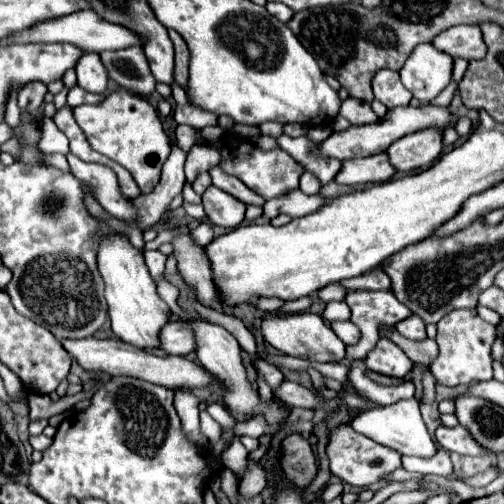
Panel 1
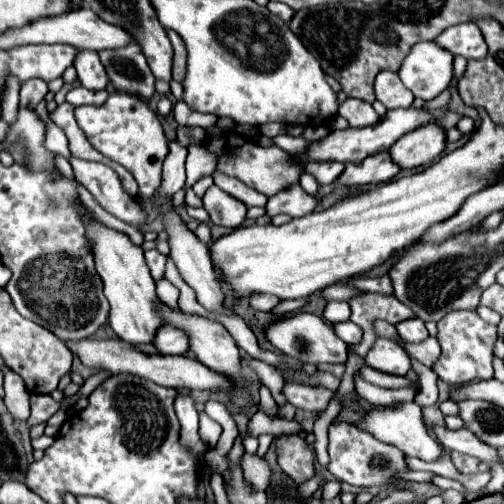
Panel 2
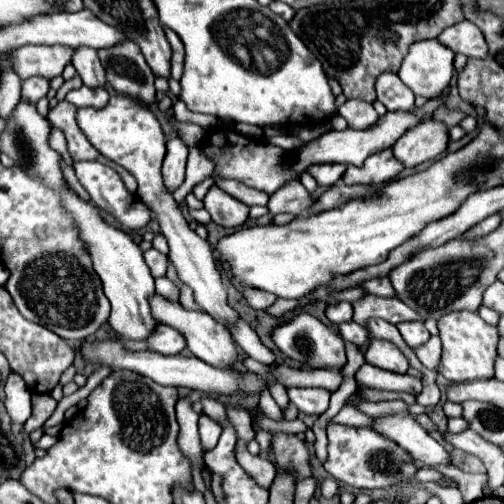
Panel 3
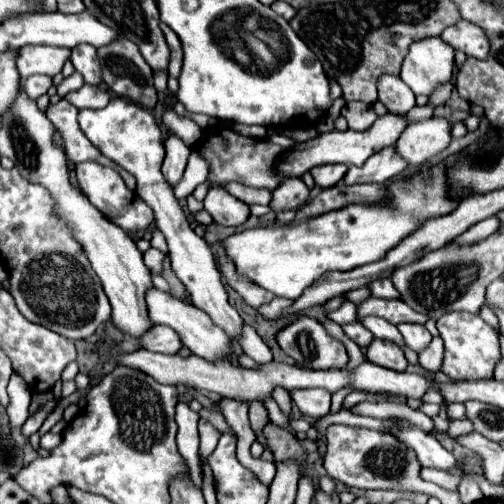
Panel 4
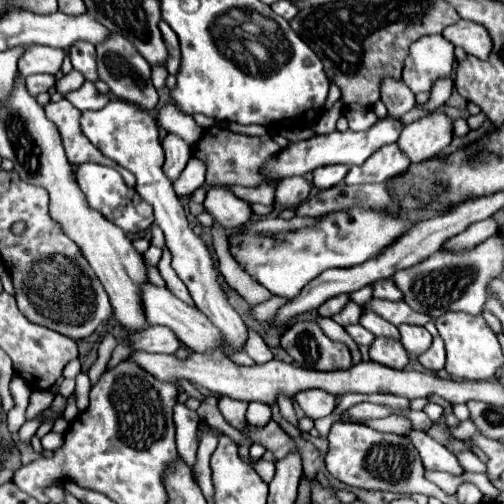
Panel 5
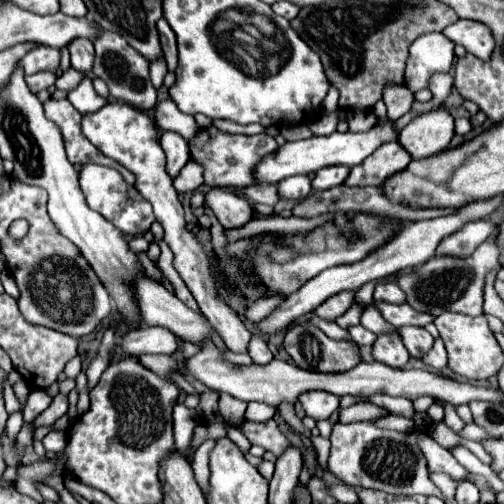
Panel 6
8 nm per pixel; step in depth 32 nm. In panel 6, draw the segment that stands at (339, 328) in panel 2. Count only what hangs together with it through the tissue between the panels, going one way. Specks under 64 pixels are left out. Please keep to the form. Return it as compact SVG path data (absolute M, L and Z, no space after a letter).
M352 326L352 328L348 328L348 334L350 334L350 338L352 338L358 346L372 346L374 340L376 340L376 334L370 332L370 330L366 330L366 328L362 328L362 326Z

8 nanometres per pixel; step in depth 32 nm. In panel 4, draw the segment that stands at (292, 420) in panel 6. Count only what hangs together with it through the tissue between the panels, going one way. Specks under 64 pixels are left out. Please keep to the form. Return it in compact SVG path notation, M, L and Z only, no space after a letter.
M276 388L272 394L272 397L277 402L281 411L286 416L289 416L292 409L292 400L289 393L286 392L283 388Z

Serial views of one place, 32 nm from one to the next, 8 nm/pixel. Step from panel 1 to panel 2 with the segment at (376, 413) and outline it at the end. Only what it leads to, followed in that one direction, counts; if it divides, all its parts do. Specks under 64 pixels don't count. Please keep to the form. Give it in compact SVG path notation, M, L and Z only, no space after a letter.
M404 402L402 406L398 408L388 408L388 410L382 410L382 412L372 412L372 414L366 414L364 422L358 424L358 428L374 434L378 440L382 442L388 442L388 444L394 444L396 448L400 448L406 456L416 456L420 460L426 460L426 462L436 462L438 458L442 458L444 454L444 448L440 446L440 442L436 442L424 422L422 422L422 408L416 404L416 402Z

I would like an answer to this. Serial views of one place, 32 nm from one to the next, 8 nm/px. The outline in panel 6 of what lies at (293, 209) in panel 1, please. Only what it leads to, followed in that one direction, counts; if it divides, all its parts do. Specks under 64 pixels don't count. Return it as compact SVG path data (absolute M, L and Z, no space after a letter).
M292 176L292 178L286 178L278 184L278 190L280 190L280 198L282 200L302 200L310 194L312 186L310 186L310 178L308 176Z

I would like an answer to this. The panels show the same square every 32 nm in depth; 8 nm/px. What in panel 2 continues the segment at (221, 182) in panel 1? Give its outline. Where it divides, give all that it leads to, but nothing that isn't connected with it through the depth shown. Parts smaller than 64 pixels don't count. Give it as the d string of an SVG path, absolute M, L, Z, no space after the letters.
M218 170L214 172L212 178L214 178L214 184L216 184L218 188L222 188L224 192L228 192L228 194L234 196L236 200L244 202L246 206L266 206L266 202L268 202L268 196L264 196L264 194L248 188L246 184L242 184L242 182L236 180L236 178L230 178L230 176L220 174Z

